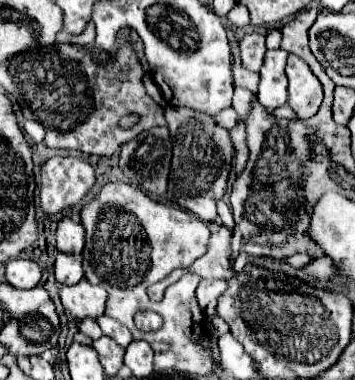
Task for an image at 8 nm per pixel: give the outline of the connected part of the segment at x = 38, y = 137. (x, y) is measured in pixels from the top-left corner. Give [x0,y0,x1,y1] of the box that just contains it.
[23,120,45,144]

